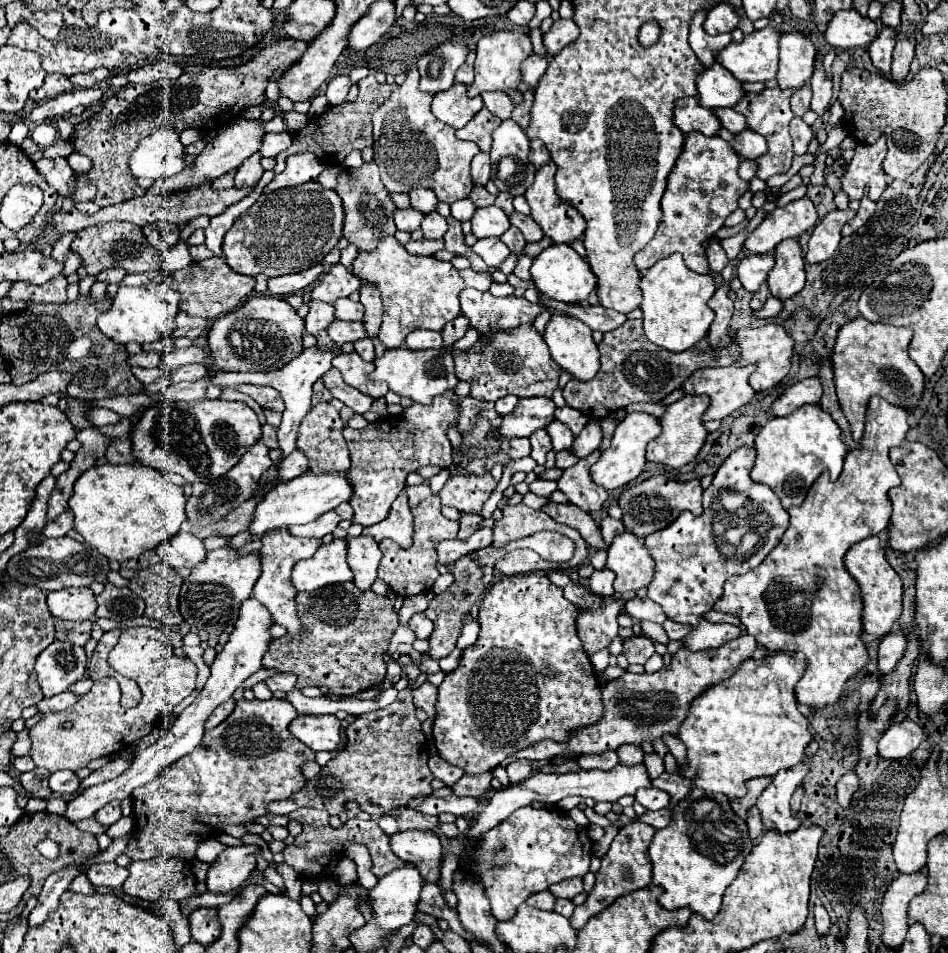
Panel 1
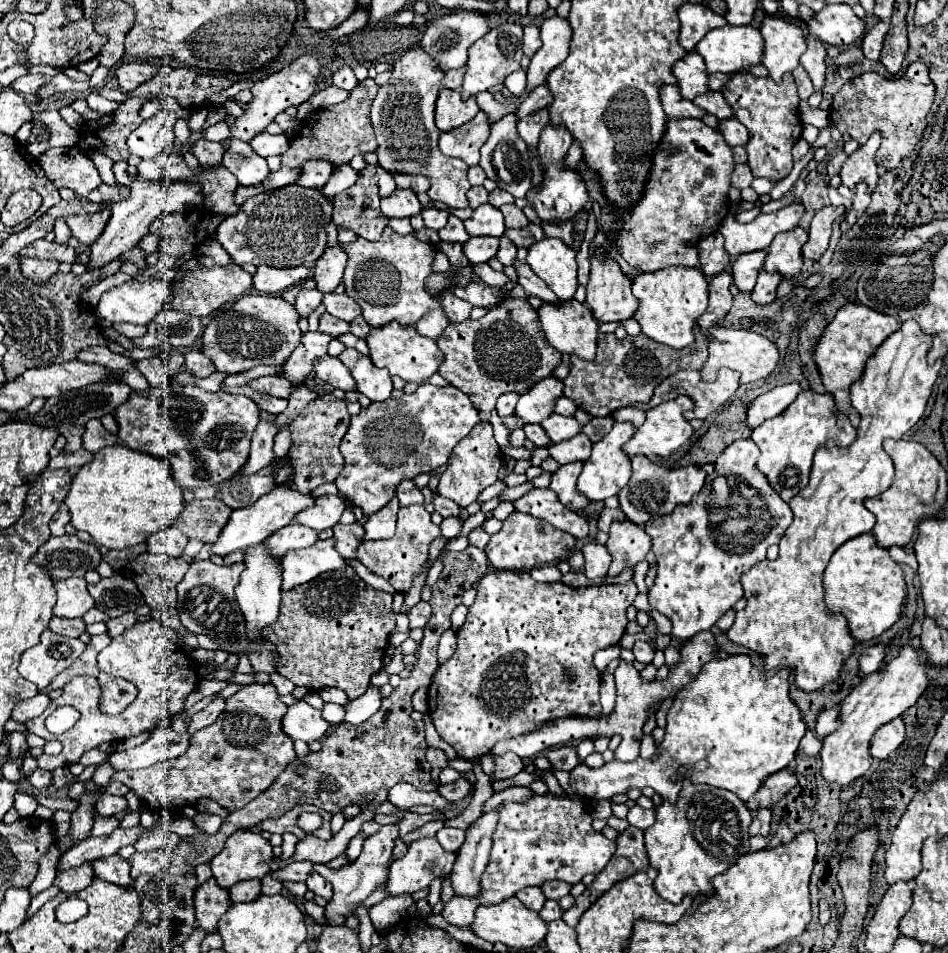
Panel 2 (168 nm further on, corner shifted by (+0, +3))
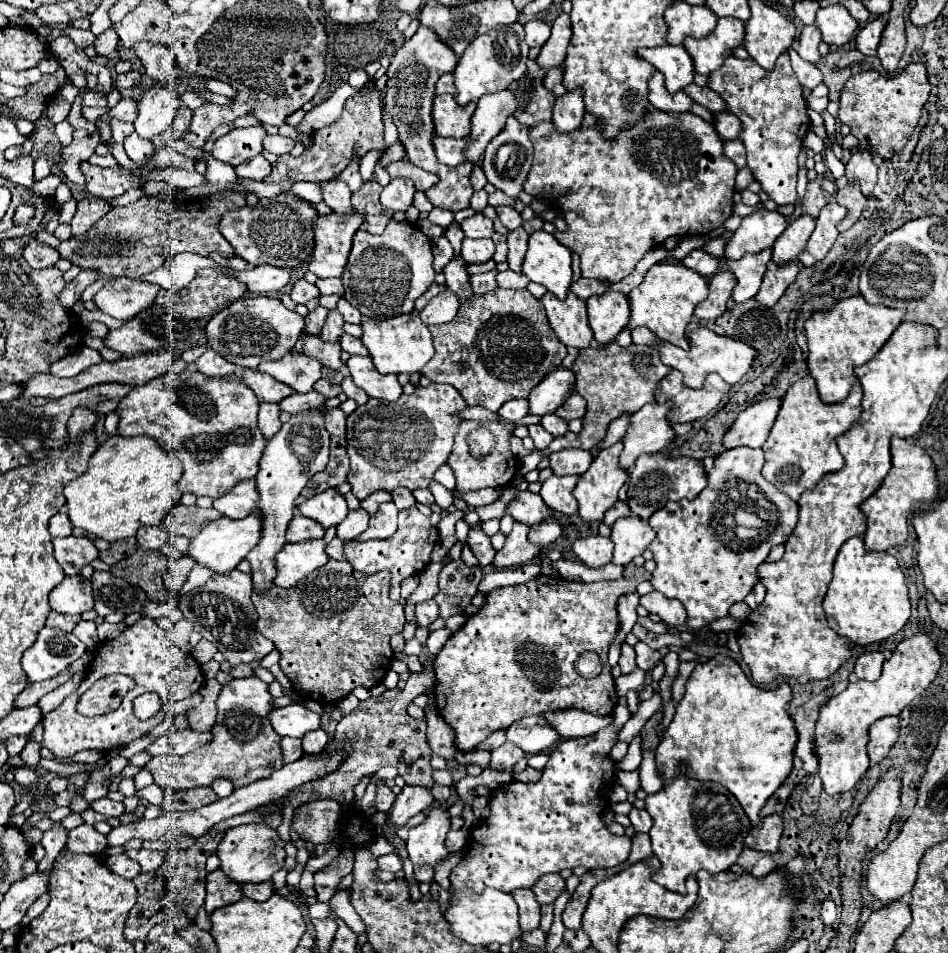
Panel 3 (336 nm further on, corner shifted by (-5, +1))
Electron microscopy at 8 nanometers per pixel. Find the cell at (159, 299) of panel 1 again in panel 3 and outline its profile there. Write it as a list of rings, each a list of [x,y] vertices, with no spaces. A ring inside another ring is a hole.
[[[111,278],[93,298],[97,308],[117,320],[127,320],[153,304],[157,284],[137,278]]]

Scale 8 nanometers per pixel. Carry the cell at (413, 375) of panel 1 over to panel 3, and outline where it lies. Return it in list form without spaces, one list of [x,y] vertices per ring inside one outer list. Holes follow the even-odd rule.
[[[417,312],[393,316],[393,318],[365,318],[363,326],[363,344],[369,350],[369,356],[375,368],[381,374],[401,374],[401,372],[421,372],[421,368],[433,358],[435,348],[427,324],[421,322]]]

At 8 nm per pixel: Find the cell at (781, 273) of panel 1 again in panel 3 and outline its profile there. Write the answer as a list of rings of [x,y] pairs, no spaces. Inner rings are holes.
[[[801,214],[795,220],[791,220],[789,226],[783,230],[783,234],[775,240],[773,262],[783,264],[795,260],[803,250],[803,244],[807,244],[813,228],[815,228],[815,218],[809,214]]]

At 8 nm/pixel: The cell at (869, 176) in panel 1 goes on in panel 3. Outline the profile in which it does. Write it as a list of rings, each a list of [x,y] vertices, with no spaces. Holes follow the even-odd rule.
[[[869,150],[855,152],[845,166],[845,176],[851,184],[859,184],[861,192],[869,196],[877,184],[877,164],[873,162],[873,154]]]

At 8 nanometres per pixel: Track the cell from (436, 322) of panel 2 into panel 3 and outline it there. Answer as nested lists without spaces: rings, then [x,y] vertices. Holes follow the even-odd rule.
[[[443,290],[427,302],[419,316],[423,318],[425,324],[445,324],[457,316],[457,308],[459,308],[457,294],[451,290]]]

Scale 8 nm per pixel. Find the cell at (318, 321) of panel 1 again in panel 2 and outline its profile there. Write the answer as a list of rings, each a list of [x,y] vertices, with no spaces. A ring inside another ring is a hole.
[[[316,288],[314,290],[300,290],[300,294],[298,294],[298,298],[296,298],[296,310],[300,312],[300,316],[302,318],[308,318],[318,306],[320,306],[320,302],[322,302],[322,292],[318,292]]]

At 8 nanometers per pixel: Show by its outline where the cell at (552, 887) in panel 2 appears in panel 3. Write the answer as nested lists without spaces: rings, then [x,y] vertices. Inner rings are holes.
[[[545,874],[531,886],[535,900],[539,904],[553,904],[563,888],[565,888],[565,880],[559,874]]]

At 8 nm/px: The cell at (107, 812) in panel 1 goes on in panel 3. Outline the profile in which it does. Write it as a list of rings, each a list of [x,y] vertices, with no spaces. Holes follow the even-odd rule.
[[[97,798],[91,802],[91,808],[103,816],[121,816],[125,812],[125,806],[123,802],[113,802],[109,798]]]

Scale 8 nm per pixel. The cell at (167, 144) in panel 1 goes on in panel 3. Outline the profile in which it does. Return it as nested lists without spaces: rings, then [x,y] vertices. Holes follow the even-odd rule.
[[[153,82],[149,90],[143,92],[139,98],[139,114],[133,120],[135,132],[141,138],[151,140],[155,134],[161,134],[167,130],[167,126],[173,122],[179,108],[179,94],[175,88]]]

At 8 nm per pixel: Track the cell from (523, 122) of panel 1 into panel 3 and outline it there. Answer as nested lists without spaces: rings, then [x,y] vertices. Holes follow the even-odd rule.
[[[561,66],[551,68],[551,70],[547,72],[547,76],[545,76],[545,86],[547,86],[547,90],[551,90],[555,96],[567,92],[567,88],[563,86],[563,68],[561,68]]]

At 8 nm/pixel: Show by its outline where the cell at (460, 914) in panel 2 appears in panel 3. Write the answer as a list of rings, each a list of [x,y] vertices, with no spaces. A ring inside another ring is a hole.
[[[611,722],[593,736],[563,740],[555,746],[555,750],[551,750],[549,762],[545,764],[543,774],[537,782],[511,782],[495,788],[489,800],[491,814],[489,818],[479,820],[479,824],[469,834],[463,860],[451,870],[451,886],[455,886],[457,890],[469,888],[477,894],[481,894],[487,886],[493,886],[501,892],[513,892],[517,888],[531,888],[537,878],[559,872],[563,868],[573,870],[575,866],[583,866],[591,870],[623,864],[631,852],[631,838],[611,834],[601,820],[601,812],[607,804],[605,788],[609,788],[611,780],[615,780],[615,762],[611,758],[611,748],[619,742],[619,730],[621,728]]]

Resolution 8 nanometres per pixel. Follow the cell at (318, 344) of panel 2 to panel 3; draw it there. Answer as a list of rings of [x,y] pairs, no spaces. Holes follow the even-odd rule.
[[[333,308],[327,314],[327,320],[325,320],[323,330],[321,330],[321,338],[325,342],[337,342],[341,334],[343,334],[343,316],[339,314],[339,310]]]

